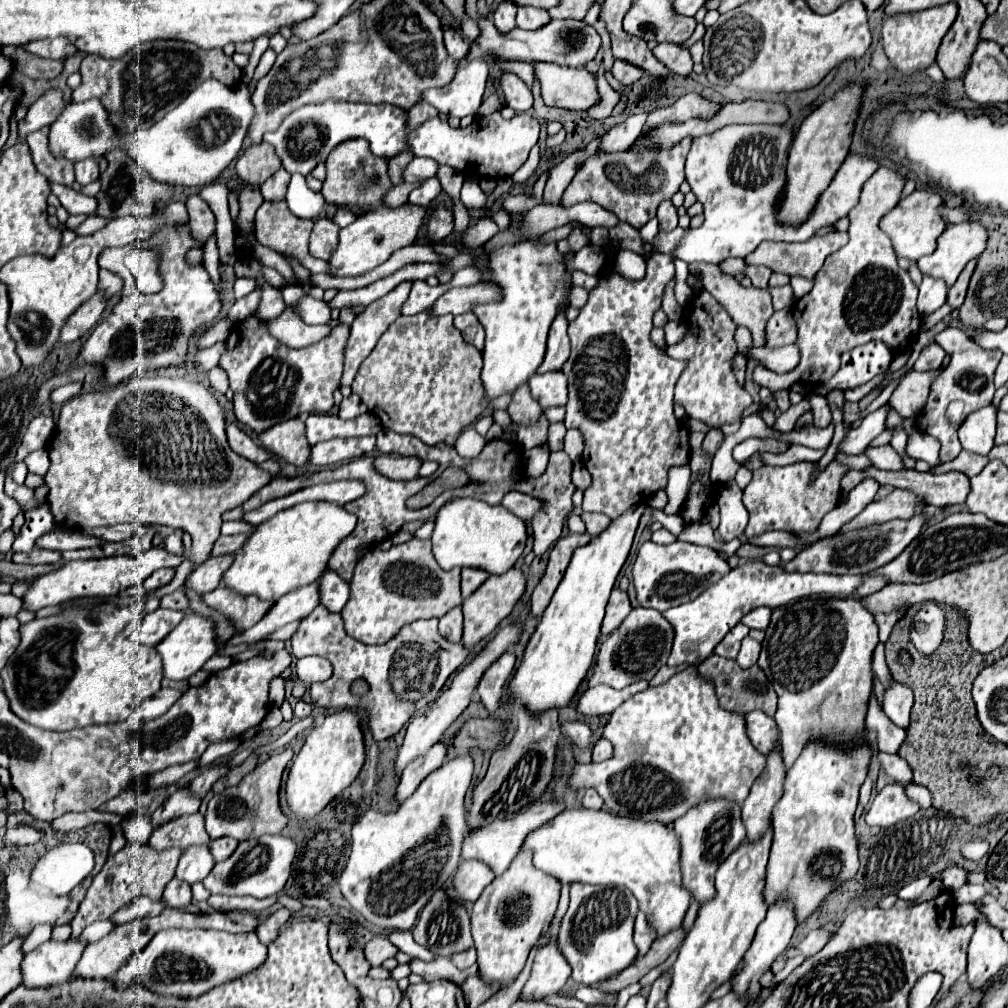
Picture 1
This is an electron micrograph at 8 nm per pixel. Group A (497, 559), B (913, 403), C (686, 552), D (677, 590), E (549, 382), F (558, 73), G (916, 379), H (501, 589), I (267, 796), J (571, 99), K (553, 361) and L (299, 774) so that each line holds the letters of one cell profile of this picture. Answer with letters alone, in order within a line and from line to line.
A
B G
C D
E
F J
H
I
K
L

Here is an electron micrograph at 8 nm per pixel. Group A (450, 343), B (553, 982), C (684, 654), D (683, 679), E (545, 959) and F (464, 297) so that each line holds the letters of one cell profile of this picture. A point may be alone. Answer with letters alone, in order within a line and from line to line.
A
B E
C
D
F

